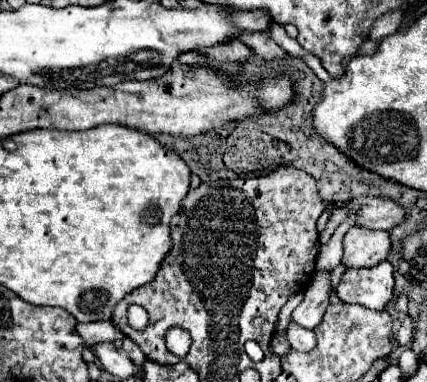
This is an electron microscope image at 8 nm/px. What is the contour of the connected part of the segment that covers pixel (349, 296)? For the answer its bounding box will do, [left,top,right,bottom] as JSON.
[336,261,394,311]

